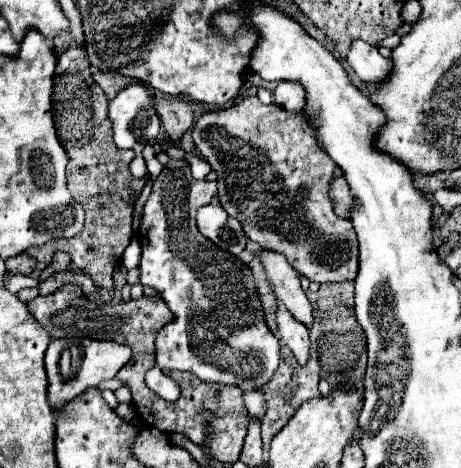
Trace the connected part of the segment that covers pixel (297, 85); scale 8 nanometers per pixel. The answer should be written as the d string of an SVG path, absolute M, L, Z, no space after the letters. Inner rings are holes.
M285 80L285 82L279 82L275 92L273 92L273 98L279 106L291 110L291 112L299 112L305 108L305 100L307 100L307 92L305 88L301 86L301 82L293 82L293 80Z

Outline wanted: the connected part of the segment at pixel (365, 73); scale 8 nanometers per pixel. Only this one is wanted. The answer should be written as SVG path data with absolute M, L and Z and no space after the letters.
M351 40L347 62L355 70L355 74L367 84L379 84L379 80L385 80L387 72L391 70L391 60L383 58L377 48L363 40Z

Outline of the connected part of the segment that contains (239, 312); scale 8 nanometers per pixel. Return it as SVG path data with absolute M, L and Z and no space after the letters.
M169 158L169 162L163 166L163 172L153 180L151 194L143 206L143 218L137 236L143 248L139 264L141 284L155 288L173 314L173 320L165 324L155 340L157 366L161 370L185 370L203 382L233 384L241 390L253 390L265 384L279 366L279 342L265 326L255 280L247 264L227 250L217 248L211 240L201 236L195 226L197 208L209 204L215 192L217 184L195 180L189 164L183 158Z

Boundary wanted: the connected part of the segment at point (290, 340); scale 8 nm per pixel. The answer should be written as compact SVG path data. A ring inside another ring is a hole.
M281 304L277 306L275 320L277 320L281 340L291 348L291 352L295 354L299 364L305 364L309 358L309 330L307 330L307 326L297 322L291 316L291 312L287 312Z

